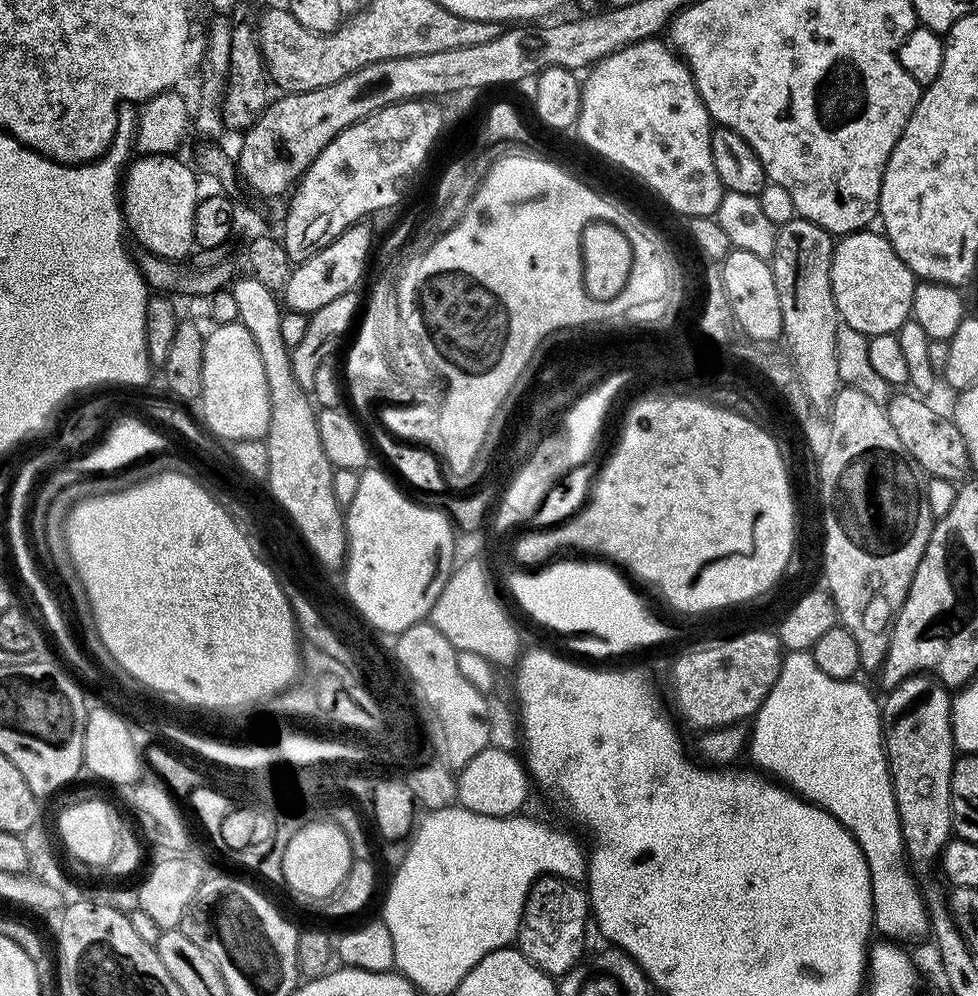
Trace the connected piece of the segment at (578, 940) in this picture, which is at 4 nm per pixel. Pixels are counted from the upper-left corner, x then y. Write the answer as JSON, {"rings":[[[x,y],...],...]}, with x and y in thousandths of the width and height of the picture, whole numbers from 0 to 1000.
{"rings":[[[551,880],[540,895],[532,932],[528,935],[527,951],[559,980],[578,980],[598,959],[597,927],[600,924],[602,927],[603,905],[600,895],[592,887],[576,884],[573,880]]]}

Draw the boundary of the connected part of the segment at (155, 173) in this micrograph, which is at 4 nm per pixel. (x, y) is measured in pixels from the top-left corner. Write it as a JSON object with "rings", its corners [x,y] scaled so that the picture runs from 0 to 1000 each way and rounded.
{"rings":[[[140,156],[125,177],[125,208],[130,232],[139,236],[139,241],[148,254],[184,263],[198,249],[198,215],[202,196],[200,197],[199,175],[180,160],[179,156]]]}

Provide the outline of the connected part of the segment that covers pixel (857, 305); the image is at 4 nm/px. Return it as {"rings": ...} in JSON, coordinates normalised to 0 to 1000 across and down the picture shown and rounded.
{"rings":[[[892,232],[870,233],[867,237],[858,238],[851,250],[849,271],[853,303],[860,322],[889,339],[914,335],[930,320],[939,284],[926,263],[918,259],[908,238]]]}

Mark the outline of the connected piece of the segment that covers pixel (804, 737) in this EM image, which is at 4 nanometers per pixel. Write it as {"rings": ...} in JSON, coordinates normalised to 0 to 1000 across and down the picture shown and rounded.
{"rings":[[[828,653],[824,655],[806,655],[798,669],[797,679],[792,683],[791,689],[788,690],[787,697],[783,699],[782,705],[773,715],[769,726],[766,736],[765,760],[767,759],[768,763],[772,766],[770,768],[807,790],[823,803],[827,803],[830,807],[845,812],[846,815],[857,821],[857,823],[869,833],[871,839],[877,845],[878,851],[881,853],[887,863],[888,872],[890,873],[892,924],[895,935],[899,939],[917,946],[928,946],[924,944],[933,944],[944,937],[946,939],[950,935],[949,917],[945,911],[945,904],[941,892],[940,890],[938,892],[931,882],[926,879],[925,871],[920,869],[921,865],[925,864],[926,856],[921,835],[921,823],[918,821],[917,803],[914,801],[913,785],[910,781],[908,761],[905,757],[903,718],[899,704],[895,703],[891,695],[883,688],[877,686],[877,683],[849,681],[847,677],[843,677],[842,674],[837,672]]]}

